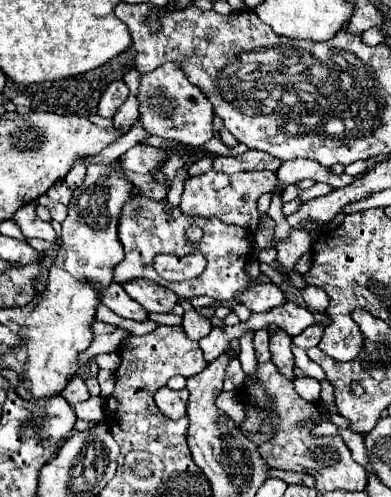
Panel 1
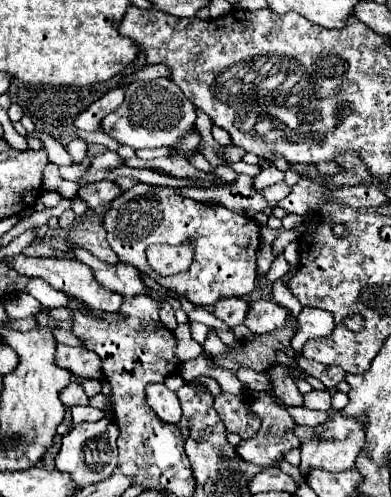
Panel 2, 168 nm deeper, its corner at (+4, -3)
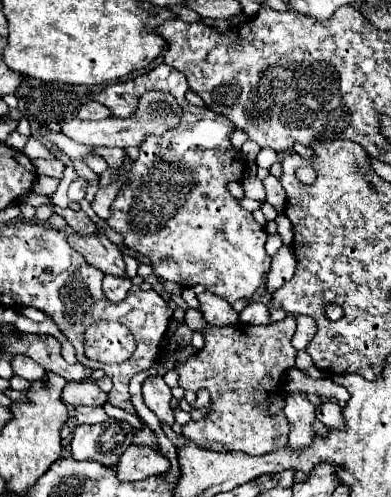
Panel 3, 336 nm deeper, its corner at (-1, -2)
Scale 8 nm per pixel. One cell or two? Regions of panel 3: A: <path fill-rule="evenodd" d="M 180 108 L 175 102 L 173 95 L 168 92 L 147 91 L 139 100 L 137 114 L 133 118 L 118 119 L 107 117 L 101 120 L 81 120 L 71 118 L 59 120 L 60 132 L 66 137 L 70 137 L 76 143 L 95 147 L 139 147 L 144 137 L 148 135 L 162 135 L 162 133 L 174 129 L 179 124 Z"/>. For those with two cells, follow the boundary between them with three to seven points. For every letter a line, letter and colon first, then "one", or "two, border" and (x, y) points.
A: one

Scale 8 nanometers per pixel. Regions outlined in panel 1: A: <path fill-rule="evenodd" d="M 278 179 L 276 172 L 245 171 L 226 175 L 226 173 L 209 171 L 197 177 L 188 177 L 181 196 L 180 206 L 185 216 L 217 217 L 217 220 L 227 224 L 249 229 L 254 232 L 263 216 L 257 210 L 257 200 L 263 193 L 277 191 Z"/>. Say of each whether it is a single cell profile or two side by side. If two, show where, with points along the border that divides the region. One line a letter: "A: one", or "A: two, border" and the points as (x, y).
A: one

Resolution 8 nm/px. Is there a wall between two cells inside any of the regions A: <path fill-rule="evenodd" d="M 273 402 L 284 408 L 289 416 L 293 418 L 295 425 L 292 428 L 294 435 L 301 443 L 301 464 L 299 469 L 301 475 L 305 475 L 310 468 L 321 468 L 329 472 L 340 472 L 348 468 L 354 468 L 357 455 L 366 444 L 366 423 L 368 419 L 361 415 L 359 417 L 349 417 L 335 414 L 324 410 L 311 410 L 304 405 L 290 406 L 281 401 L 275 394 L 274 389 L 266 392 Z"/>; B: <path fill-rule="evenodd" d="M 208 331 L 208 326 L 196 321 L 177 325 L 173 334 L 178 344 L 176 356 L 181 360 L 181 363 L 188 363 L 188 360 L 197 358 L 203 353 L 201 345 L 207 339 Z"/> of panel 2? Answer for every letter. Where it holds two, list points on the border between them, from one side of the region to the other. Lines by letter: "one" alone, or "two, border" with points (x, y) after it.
A: two, border (329, 412), (326, 418), (317, 425), (295, 423)
B: two, border (189, 322), (190, 335), (201, 344)

